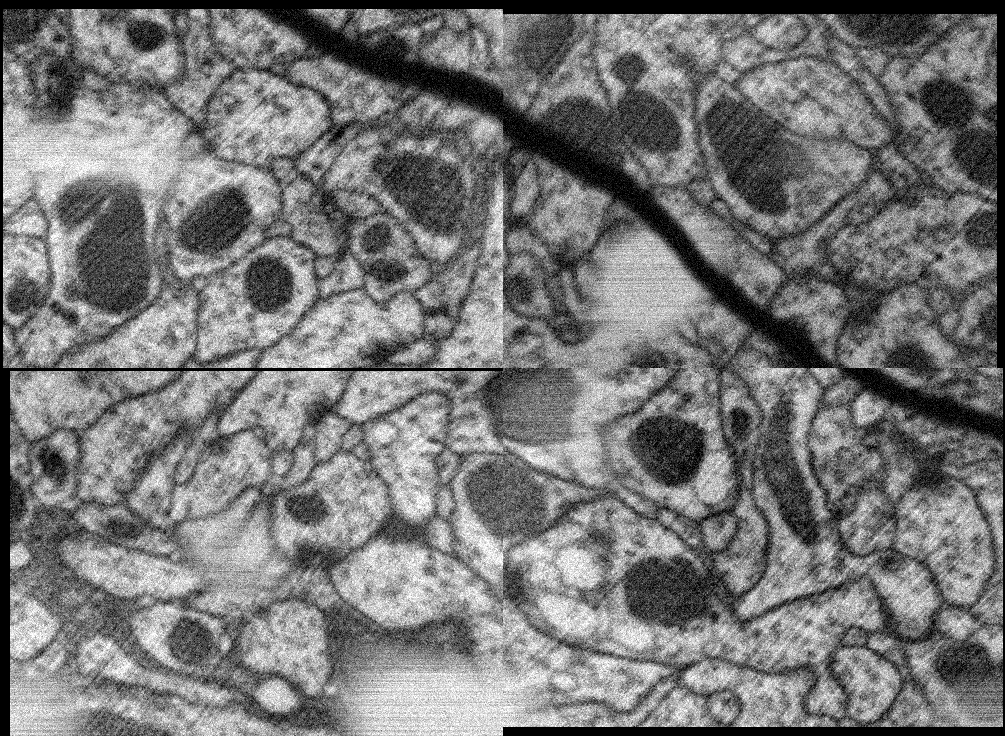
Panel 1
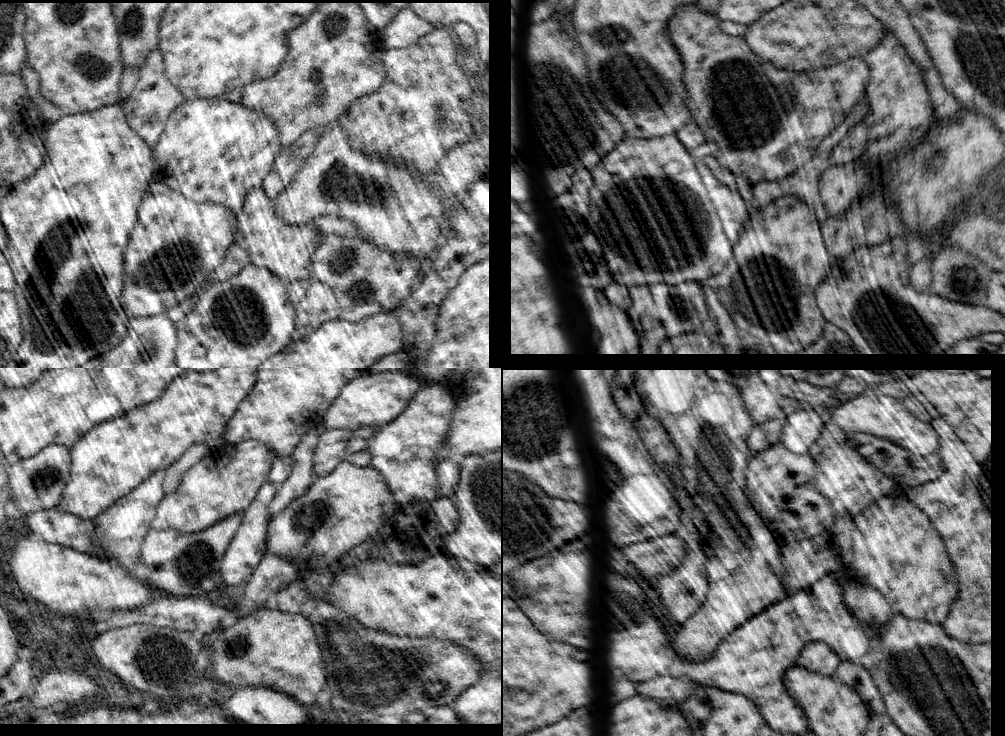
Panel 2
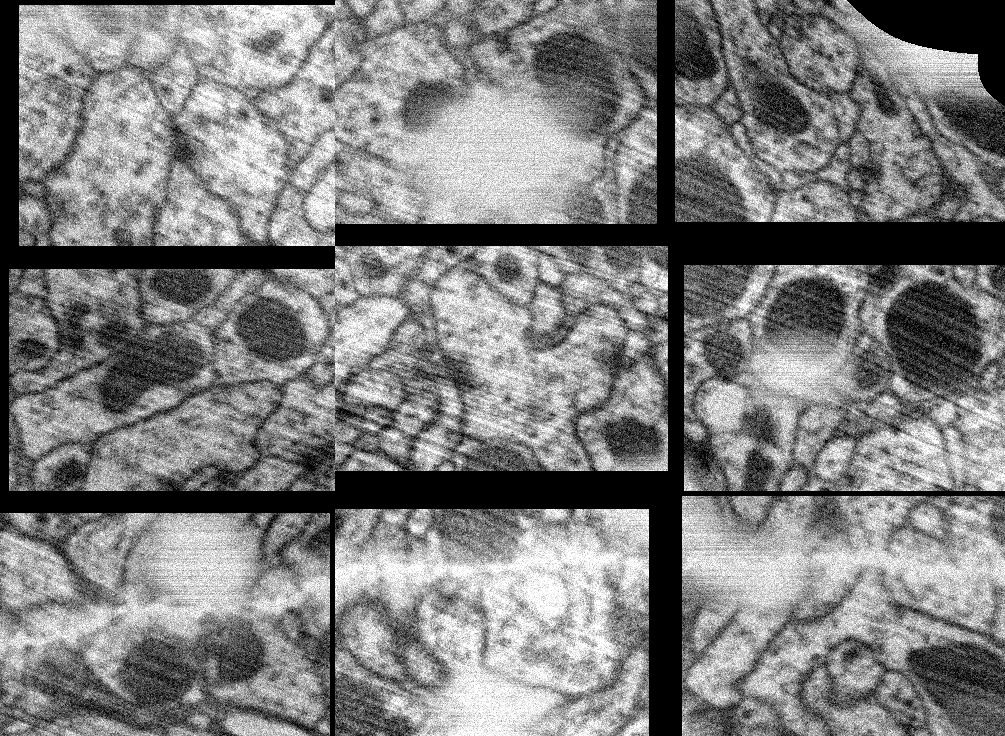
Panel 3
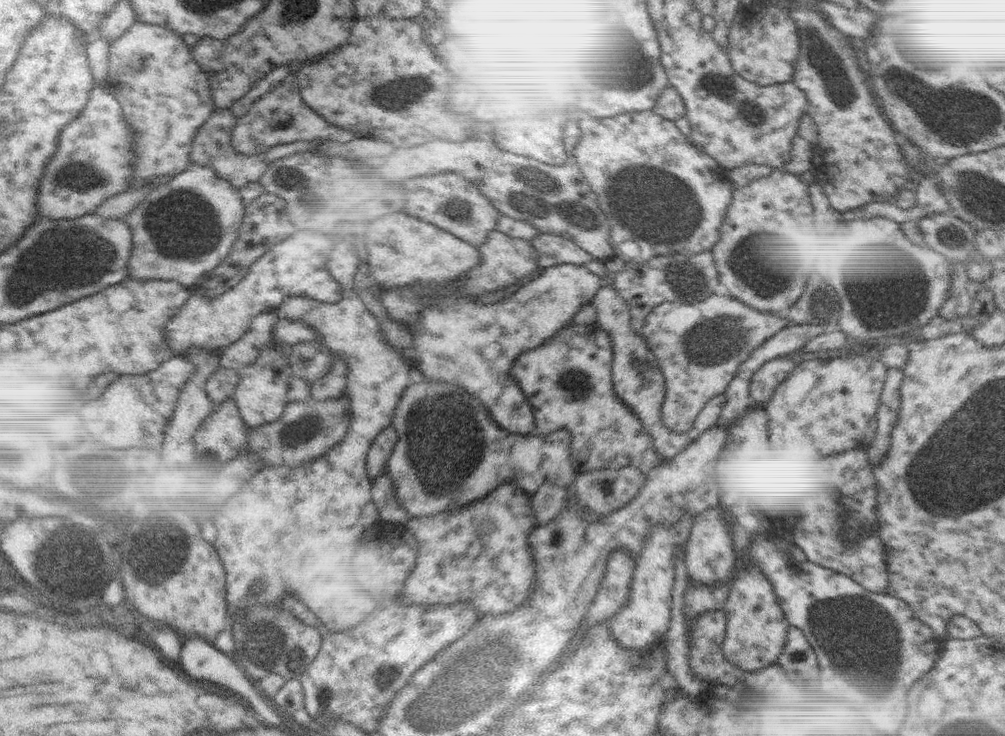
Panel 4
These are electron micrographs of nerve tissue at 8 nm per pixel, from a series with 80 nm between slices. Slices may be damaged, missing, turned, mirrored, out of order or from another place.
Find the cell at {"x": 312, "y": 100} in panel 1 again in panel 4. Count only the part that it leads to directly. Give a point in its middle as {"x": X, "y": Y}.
{"x": 166, "y": 100}

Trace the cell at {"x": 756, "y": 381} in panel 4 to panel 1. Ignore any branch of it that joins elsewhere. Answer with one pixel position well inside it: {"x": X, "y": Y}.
{"x": 873, "y": 404}

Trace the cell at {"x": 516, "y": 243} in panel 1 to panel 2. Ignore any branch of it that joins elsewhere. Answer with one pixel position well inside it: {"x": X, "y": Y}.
{"x": 419, "y": 310}

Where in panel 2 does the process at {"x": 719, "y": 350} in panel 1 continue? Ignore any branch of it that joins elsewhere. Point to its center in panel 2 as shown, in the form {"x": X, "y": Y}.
{"x": 656, "y": 310}

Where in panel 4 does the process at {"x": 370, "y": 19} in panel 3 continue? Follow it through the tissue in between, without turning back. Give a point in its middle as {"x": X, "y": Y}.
{"x": 371, "y": 4}

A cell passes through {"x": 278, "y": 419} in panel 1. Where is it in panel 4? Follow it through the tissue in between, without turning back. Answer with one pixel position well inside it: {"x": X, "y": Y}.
{"x": 293, "y": 267}

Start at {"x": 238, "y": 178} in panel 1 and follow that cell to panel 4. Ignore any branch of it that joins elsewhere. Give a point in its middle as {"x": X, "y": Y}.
{"x": 92, "y": 163}

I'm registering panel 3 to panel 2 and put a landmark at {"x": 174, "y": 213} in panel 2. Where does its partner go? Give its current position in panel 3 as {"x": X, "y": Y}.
{"x": 202, "y": 202}

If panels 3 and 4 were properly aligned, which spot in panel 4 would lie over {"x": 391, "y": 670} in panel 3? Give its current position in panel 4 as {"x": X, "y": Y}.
{"x": 304, "y": 595}

